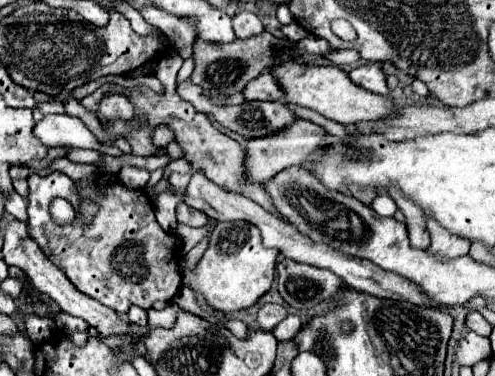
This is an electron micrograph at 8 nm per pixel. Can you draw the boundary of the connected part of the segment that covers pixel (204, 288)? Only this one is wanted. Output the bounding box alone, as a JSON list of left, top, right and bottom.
[180,221,280,313]

